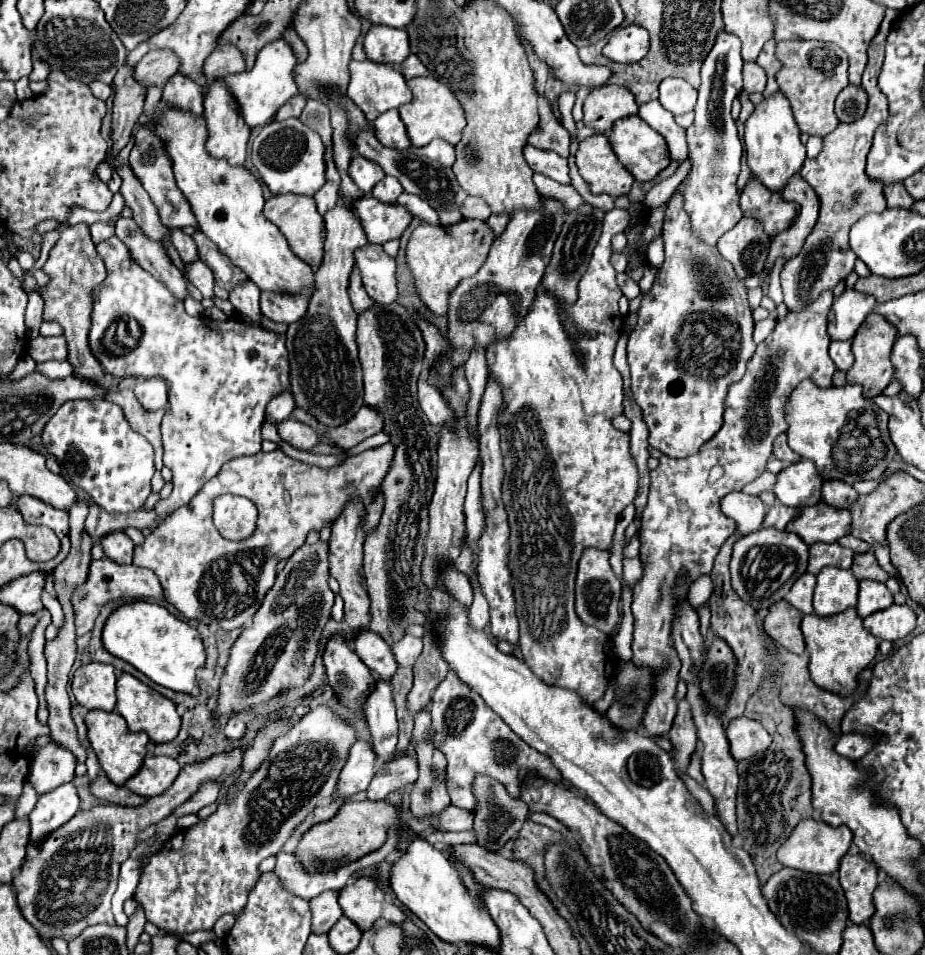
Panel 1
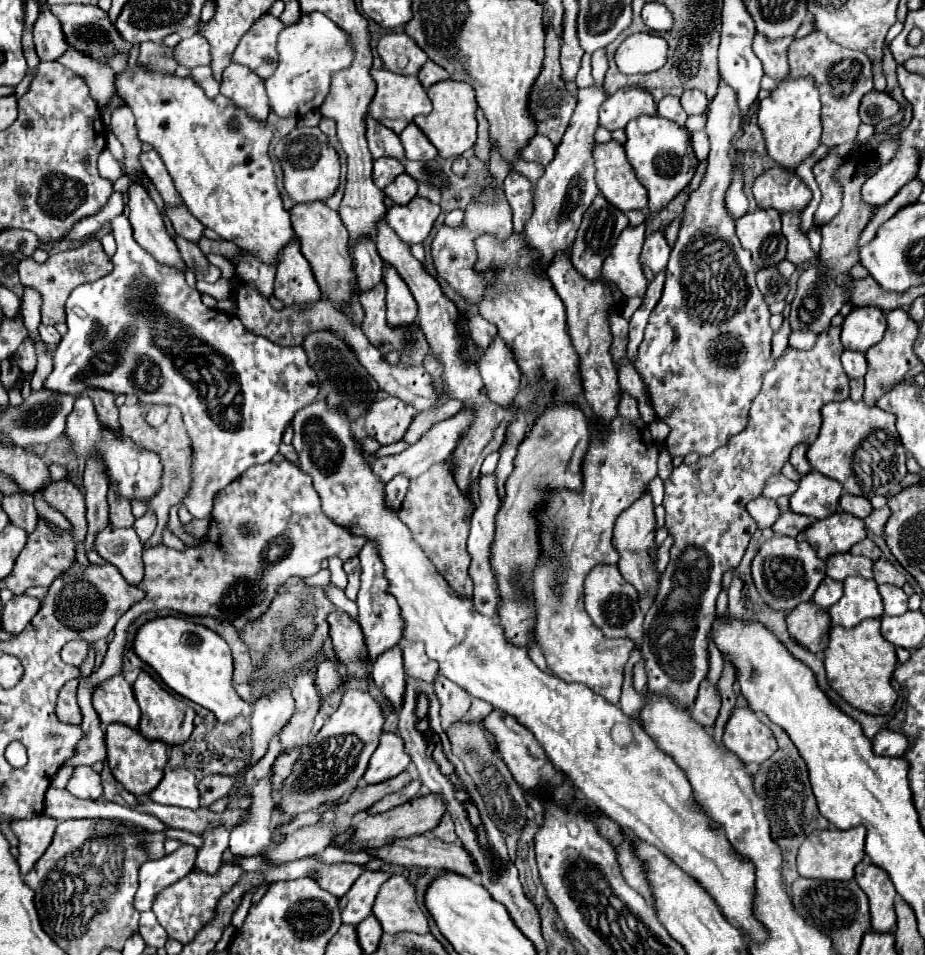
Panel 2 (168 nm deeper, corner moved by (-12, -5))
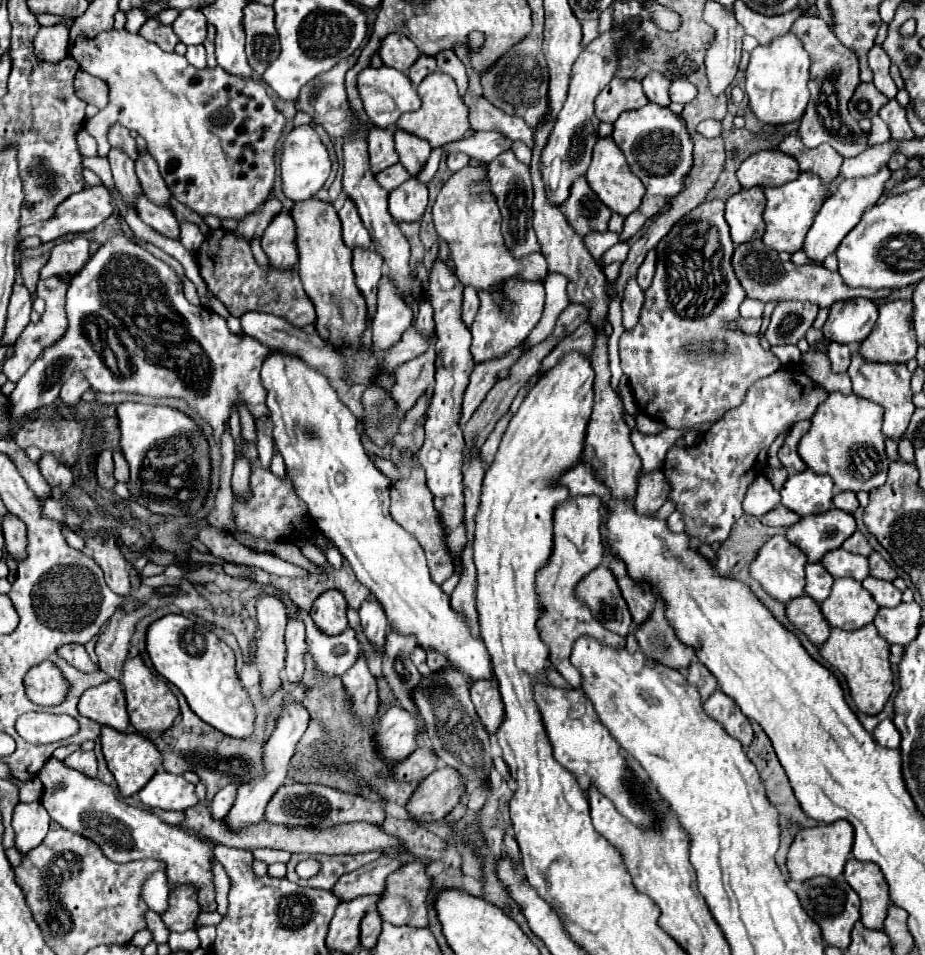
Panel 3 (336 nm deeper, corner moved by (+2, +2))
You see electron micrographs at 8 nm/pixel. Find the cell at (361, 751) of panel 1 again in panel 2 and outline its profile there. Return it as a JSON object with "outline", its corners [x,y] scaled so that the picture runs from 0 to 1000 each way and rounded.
{"outline":[[[412,769],[412,777],[399,796],[399,804],[392,810],[395,821],[408,821],[434,810],[442,802],[444,794],[436,783],[436,775],[429,769]]]}

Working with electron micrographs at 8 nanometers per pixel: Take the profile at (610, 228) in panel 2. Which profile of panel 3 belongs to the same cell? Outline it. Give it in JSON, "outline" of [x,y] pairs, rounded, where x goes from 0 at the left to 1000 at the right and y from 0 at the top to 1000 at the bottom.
{"outline":[[[630,183],[619,190],[615,208],[609,215],[609,223],[626,246],[635,246],[641,240],[656,242],[656,234],[661,227],[658,217],[648,210]]]}

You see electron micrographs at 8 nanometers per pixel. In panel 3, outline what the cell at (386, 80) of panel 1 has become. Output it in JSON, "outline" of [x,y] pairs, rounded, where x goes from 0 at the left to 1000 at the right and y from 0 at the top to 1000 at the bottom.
{"outline":[[[397,70],[388,76],[386,81],[386,89],[388,89],[388,97],[390,97],[390,106],[395,112],[395,118],[399,123],[399,127],[408,133],[427,133],[427,127],[438,118],[438,116],[451,116],[455,112],[455,104],[446,91],[446,87],[442,85],[442,81],[436,74],[423,72],[423,70]]]}

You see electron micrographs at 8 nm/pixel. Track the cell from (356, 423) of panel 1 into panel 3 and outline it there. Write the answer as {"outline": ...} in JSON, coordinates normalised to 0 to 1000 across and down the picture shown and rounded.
{"outline":[[[464,363],[459,372],[431,382],[427,395],[429,401],[425,403],[423,414],[434,428],[444,428],[459,407],[470,401],[470,365]]]}

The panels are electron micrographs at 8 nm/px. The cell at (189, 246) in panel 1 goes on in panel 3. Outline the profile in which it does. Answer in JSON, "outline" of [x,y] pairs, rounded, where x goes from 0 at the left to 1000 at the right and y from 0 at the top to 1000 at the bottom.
{"outline":[[[148,143],[146,148],[148,148],[148,158],[150,158],[150,164],[146,166],[146,181],[150,185],[155,200],[170,215],[183,215],[185,202],[183,202],[183,198],[181,198],[181,194],[178,194],[178,190],[170,177],[170,169],[165,169],[161,158],[157,156],[155,143]]]}

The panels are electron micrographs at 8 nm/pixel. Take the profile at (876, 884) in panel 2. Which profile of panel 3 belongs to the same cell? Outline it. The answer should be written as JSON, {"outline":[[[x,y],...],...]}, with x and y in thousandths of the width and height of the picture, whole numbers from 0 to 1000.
{"outline":[[[926,899],[916,902],[914,923],[931,939],[931,966],[937,973],[955,973],[961,950],[959,923],[946,904],[931,904]]]}

